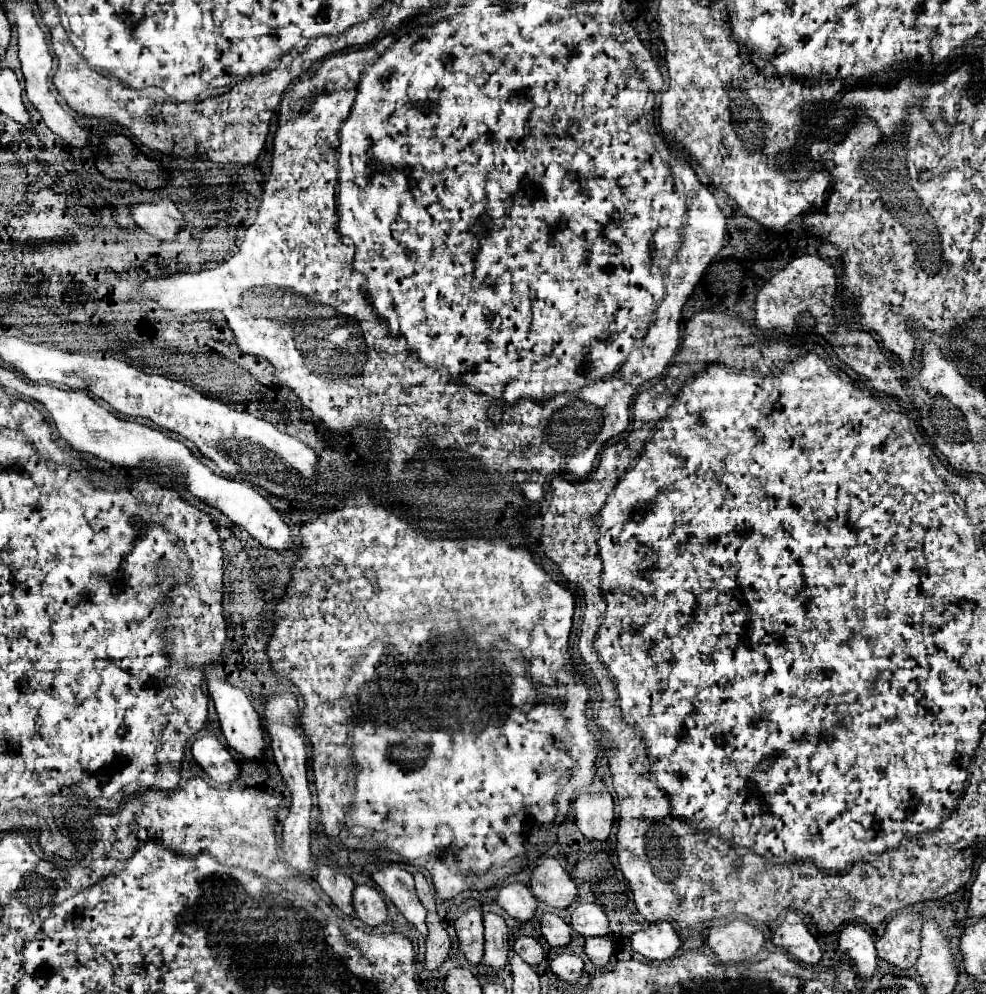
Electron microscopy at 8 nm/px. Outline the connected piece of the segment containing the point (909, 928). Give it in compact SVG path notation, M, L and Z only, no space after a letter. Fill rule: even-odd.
M917 911L897 913L887 923L883 937L875 941L879 957L891 965L897 965L899 969L913 967L919 953L917 945L919 929L921 929L921 913Z

